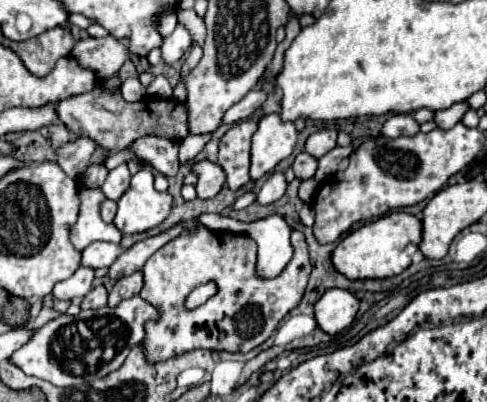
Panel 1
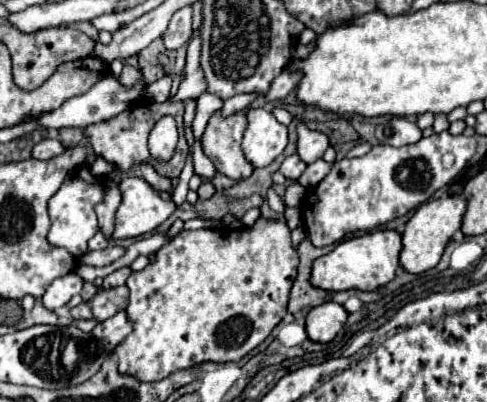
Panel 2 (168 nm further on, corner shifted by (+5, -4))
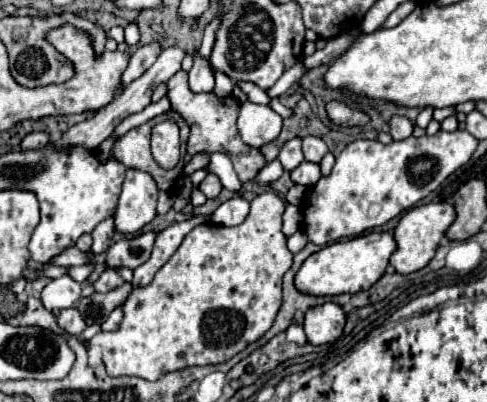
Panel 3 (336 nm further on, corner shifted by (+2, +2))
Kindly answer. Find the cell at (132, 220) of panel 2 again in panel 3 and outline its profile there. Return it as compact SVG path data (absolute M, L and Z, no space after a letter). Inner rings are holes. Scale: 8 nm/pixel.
M128 170L122 184L114 224L122 234L140 232L156 216L158 188L154 178L142 170Z

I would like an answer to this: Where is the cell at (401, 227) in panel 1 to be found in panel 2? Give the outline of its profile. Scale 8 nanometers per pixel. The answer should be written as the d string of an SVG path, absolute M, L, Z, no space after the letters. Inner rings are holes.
M373 230L357 238L343 240L331 250L329 254L317 258L311 266L311 276L309 282L315 288L329 290L329 292L341 292L341 290L377 290L391 282L395 278L395 270L399 268L399 252L401 252L401 236L395 230Z

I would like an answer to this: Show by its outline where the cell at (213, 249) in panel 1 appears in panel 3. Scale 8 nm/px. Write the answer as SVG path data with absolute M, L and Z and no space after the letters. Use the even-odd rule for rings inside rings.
M264 192L264 194L256 196L250 202L250 214L248 214L248 218L242 224L238 224L234 228L218 226L218 224L200 224L192 232L188 232L184 236L182 246L156 272L154 280L148 286L142 286L142 288L138 286L138 288L132 290L130 298L122 306L124 308L124 320L122 320L120 328L116 332L98 332L90 340L90 344L102 346L102 350L104 350L104 364L106 364L108 374L110 376L138 376L138 378L144 378L144 380L158 380L166 372L182 370L182 368L188 368L188 366L204 366L204 364L220 364L220 362L226 362L232 356L236 356L238 352L242 352L248 344L252 344L258 338L262 338L264 332L274 324L274 318L278 314L278 308L282 304L282 276L292 266L292 252L286 248L286 236L282 232L282 214L284 214L284 208L286 208L286 202L282 198L278 198L274 192Z

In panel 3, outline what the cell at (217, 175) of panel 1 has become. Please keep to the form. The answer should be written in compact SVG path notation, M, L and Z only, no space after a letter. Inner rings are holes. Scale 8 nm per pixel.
M208 174L208 176L202 180L200 190L206 194L206 198L216 198L216 196L220 194L220 190L222 190L222 184L220 184L220 180L218 180L216 174Z

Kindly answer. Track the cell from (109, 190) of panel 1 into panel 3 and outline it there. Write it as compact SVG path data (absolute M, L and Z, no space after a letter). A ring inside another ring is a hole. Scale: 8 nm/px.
M108 216L106 220L102 220L94 232L92 232L92 238L94 238L94 244L90 248L90 252L98 254L98 252L104 252L110 244L112 244L112 236L114 236L114 216Z

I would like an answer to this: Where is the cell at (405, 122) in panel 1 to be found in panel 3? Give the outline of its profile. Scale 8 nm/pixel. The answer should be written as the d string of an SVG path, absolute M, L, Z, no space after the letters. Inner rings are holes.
M392 116L388 126L390 126L390 136L394 140L404 140L404 138L412 136L412 132L414 132L414 122L410 122L406 116Z

